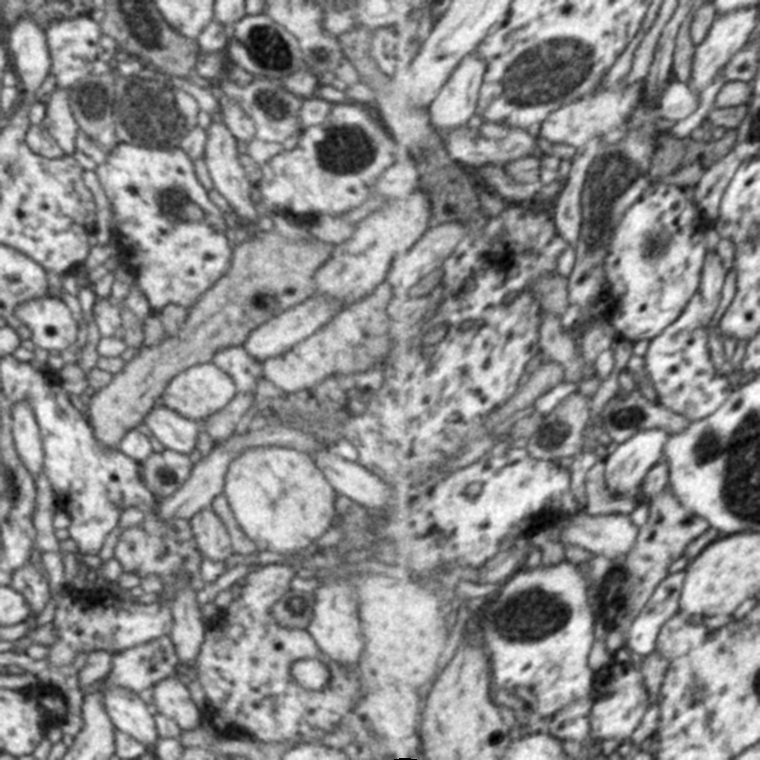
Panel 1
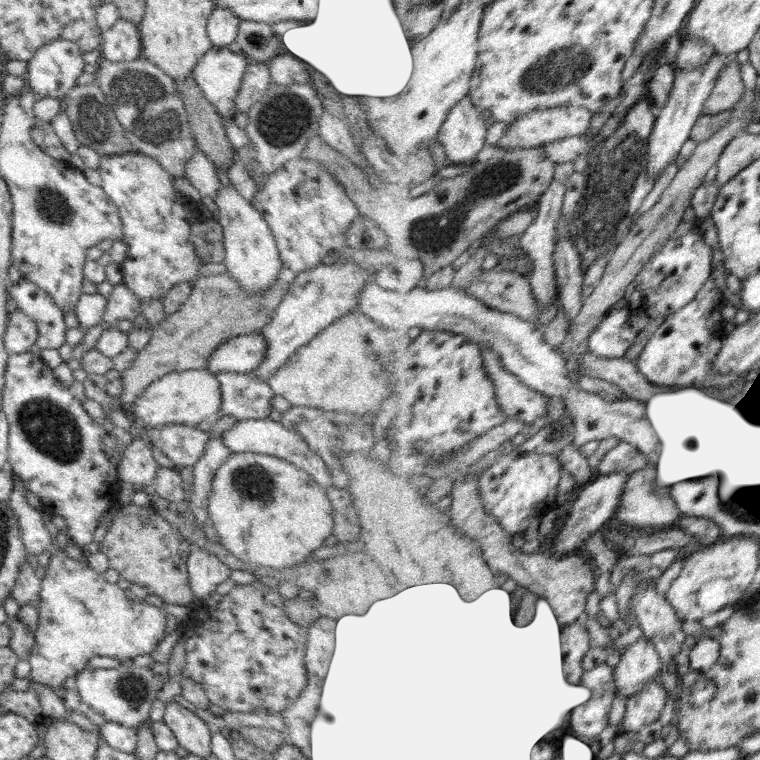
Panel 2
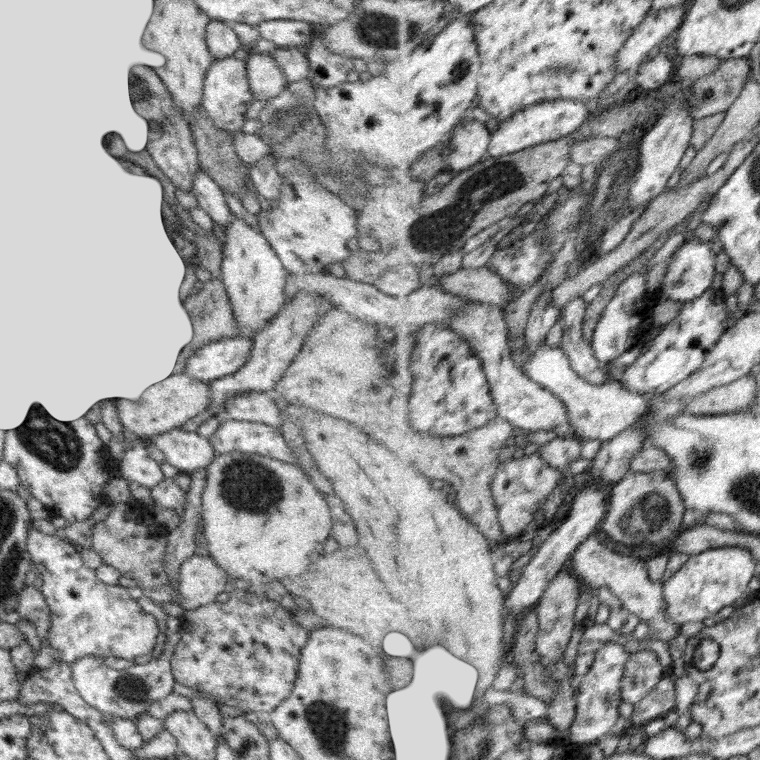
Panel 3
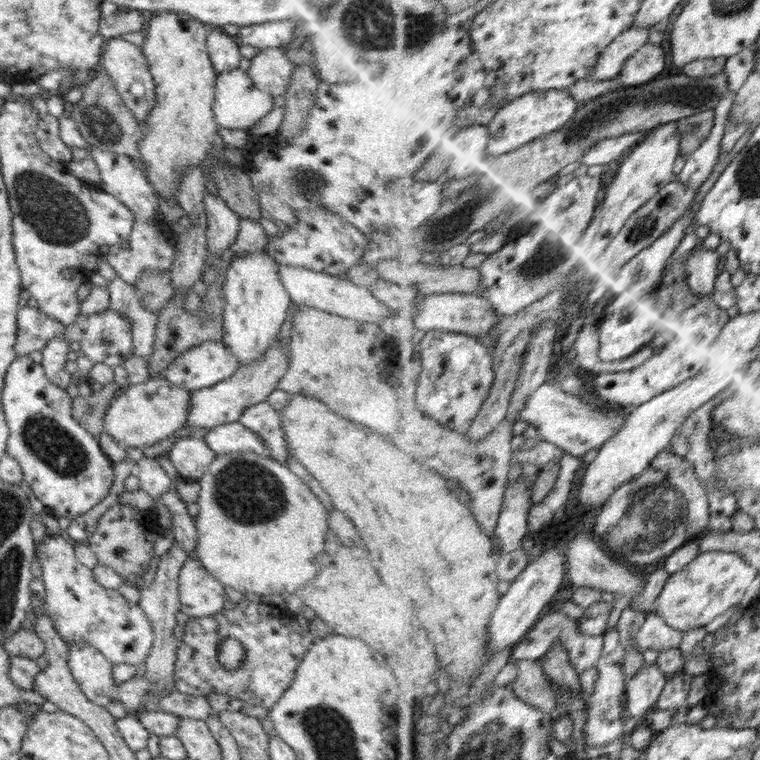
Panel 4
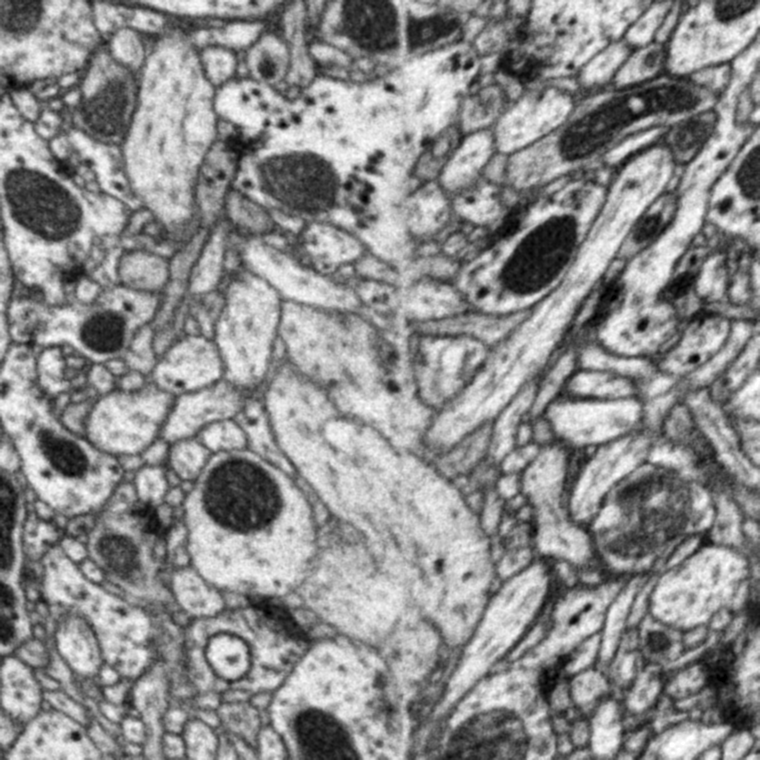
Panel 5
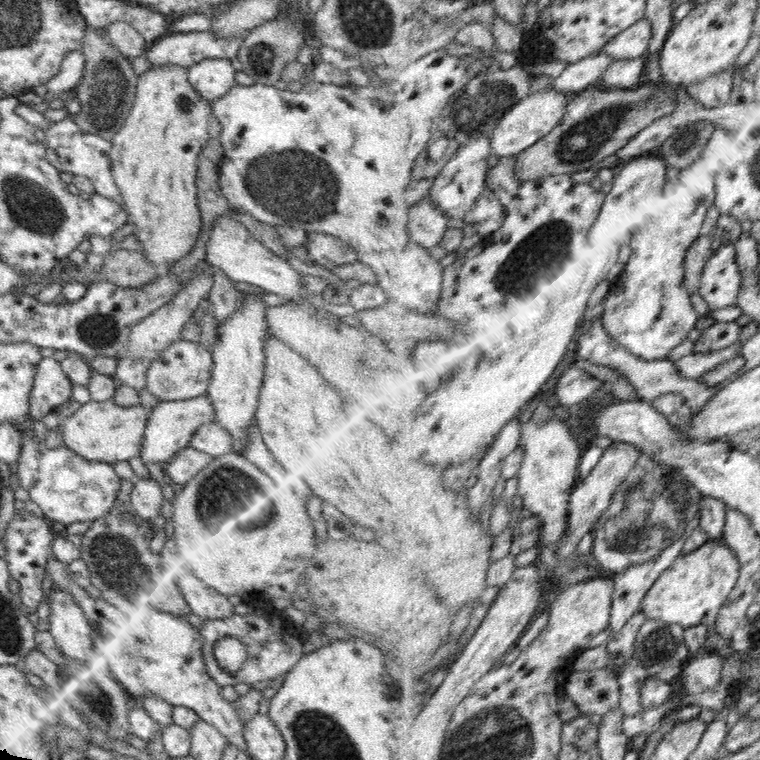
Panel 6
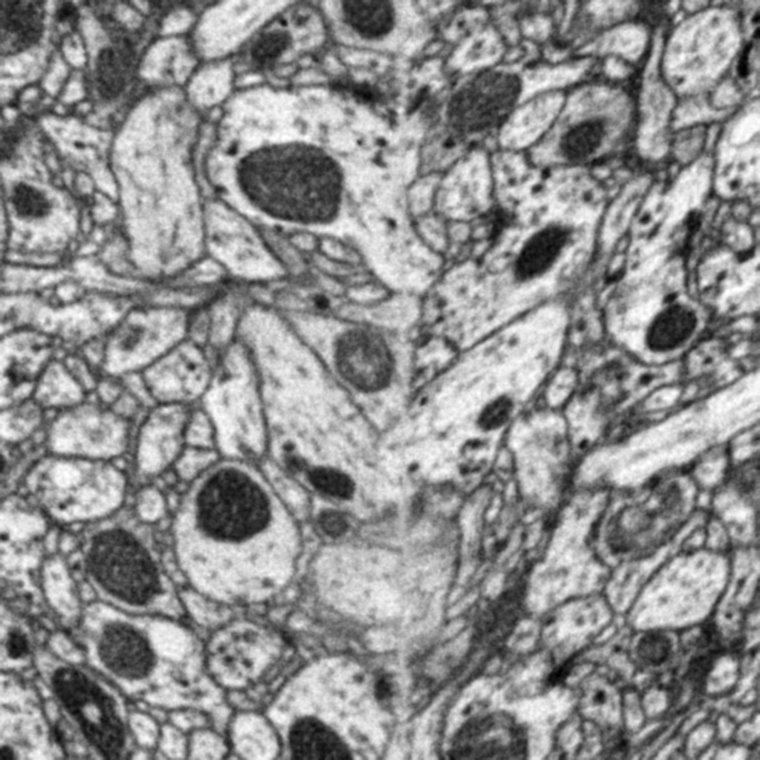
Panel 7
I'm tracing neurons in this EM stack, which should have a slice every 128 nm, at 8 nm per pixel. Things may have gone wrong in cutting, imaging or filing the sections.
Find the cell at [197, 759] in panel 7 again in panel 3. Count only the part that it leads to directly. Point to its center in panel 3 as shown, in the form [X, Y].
[196, 741]

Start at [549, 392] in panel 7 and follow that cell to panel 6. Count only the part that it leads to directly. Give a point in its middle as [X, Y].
[576, 385]

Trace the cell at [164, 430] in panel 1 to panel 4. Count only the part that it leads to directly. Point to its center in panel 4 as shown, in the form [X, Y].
[191, 456]

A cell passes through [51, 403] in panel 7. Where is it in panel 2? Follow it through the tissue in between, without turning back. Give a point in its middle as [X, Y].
[31, 300]

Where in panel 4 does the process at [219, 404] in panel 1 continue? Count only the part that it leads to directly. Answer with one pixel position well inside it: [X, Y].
[148, 413]

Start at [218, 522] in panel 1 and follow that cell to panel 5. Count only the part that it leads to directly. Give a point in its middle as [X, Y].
[197, 599]

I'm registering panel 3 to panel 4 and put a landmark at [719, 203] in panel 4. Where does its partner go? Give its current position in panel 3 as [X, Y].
[722, 206]

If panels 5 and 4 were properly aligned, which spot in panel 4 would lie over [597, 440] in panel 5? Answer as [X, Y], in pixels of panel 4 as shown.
[600, 443]

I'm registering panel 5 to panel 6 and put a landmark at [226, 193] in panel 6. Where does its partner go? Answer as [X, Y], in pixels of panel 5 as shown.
[230, 190]

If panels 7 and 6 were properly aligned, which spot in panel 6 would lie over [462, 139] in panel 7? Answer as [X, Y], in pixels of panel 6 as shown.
[458, 142]

